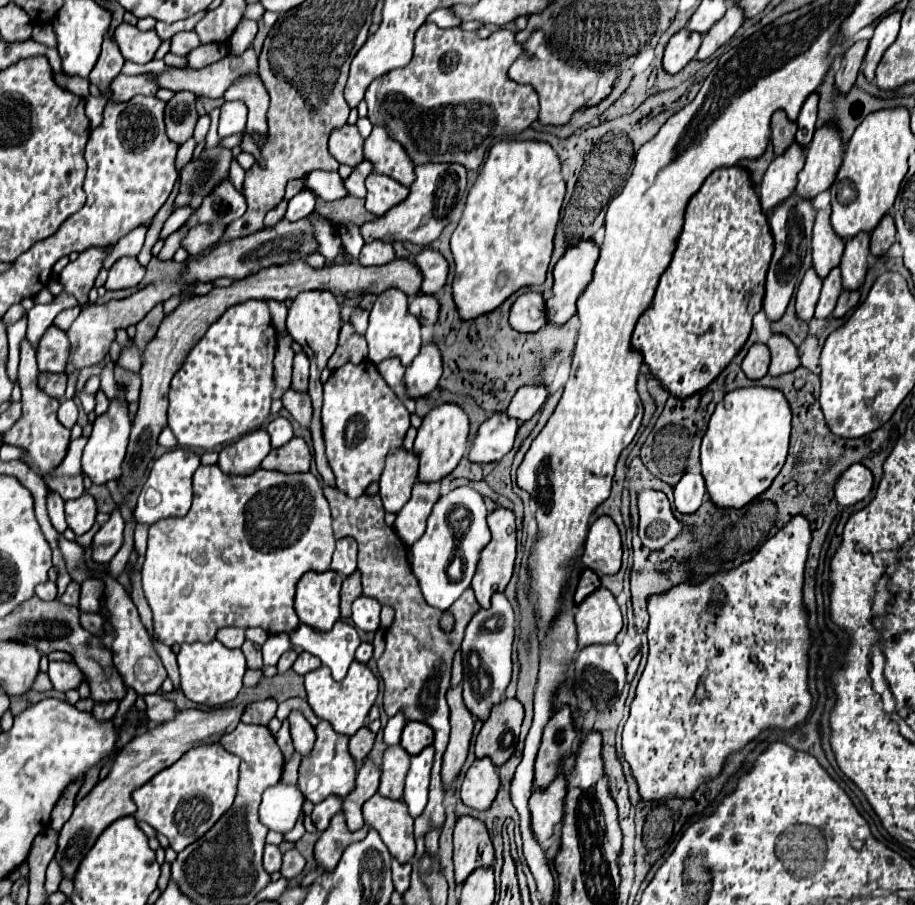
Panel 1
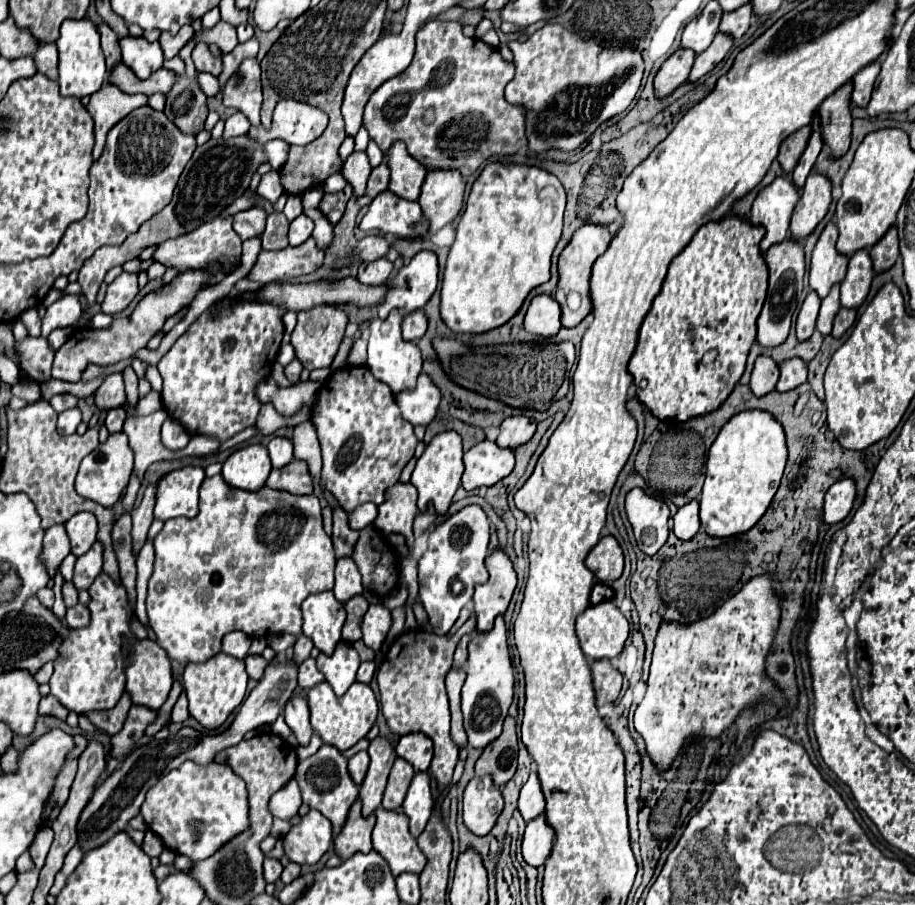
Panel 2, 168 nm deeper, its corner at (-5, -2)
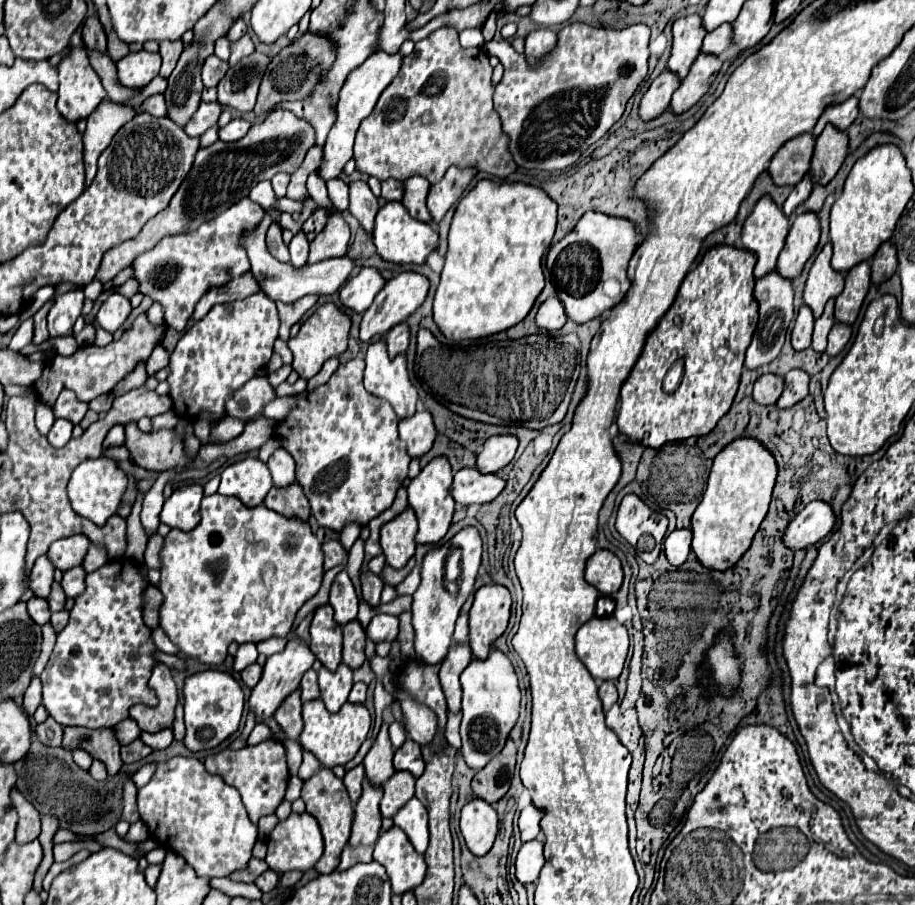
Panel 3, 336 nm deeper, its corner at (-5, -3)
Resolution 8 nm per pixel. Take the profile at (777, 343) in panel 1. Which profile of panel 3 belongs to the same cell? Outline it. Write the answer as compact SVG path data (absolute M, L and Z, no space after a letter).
M793 369L785 375L785 391L777 401L779 409L793 407L809 395L809 375L801 369Z

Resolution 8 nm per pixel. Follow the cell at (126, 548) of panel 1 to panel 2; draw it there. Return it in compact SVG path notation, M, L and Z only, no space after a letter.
M161 408L149 416L127 416L123 424L123 432L129 436L131 450L135 452L135 476L143 480L149 464L163 458L177 458L177 452L167 450L161 444L159 430L161 424L169 418L167 410Z

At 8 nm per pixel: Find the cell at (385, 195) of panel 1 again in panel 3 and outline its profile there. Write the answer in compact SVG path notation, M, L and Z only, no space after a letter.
M387 203L377 213L373 243L377 247L377 255L387 263L423 265L427 261L429 253L437 247L437 235L433 233L433 227L431 227L431 237L429 237L429 225L411 219L409 211L401 203Z

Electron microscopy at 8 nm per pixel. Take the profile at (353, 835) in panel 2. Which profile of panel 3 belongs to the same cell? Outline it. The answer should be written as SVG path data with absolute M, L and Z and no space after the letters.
M367 779L363 783L363 795L355 805L355 817L351 827L349 845L373 845L381 833L381 813L379 801L383 797L383 789L371 785Z

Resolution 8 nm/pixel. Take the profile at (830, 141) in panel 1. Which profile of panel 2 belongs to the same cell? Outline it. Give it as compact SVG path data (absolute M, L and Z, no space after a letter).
M811 172L803 186L801 198L791 216L791 236L803 240L823 220L831 204L831 180L825 174Z

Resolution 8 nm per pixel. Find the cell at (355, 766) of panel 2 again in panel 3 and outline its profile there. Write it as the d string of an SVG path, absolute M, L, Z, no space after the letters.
M357 765L355 769L347 771L347 775L343 779L343 785L345 785L345 789L347 789L347 793L349 793L353 803L357 803L357 799L361 797L361 783L363 783L363 779L365 779L363 765Z

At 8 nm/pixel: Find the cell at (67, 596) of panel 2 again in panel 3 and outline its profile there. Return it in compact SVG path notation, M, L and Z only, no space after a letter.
M59 583L51 585L51 593L47 597L47 603L49 603L51 611L61 611L63 609L63 605L65 605L65 593L61 591Z

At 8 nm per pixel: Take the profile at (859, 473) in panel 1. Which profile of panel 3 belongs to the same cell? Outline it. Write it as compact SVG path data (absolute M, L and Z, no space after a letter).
M813 501L801 513L793 517L789 527L785 529L781 541L787 549L807 549L823 539L835 525L835 515L829 503Z

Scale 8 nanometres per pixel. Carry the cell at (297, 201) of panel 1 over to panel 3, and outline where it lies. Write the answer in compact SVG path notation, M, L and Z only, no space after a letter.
M303 231L293 237L293 241L289 243L289 251L291 251L291 265L295 269L305 267L307 257L309 257L309 241L307 241L307 237L305 237Z

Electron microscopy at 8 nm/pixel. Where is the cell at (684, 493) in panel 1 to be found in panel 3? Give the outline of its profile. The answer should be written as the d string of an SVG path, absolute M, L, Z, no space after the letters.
M675 529L665 539L665 555L673 567L681 567L687 561L687 555L691 553L689 543L691 543L691 529Z

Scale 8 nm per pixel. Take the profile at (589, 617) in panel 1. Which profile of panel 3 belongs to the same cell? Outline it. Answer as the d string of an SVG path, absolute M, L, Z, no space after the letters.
M593 617L589 623L585 623L579 631L577 631L577 655L579 659L585 663L587 671L591 673L591 677L599 683L603 681L615 681L625 665L625 657L627 657L627 647L629 647L629 637L627 637L627 629L625 625L617 623L615 617Z

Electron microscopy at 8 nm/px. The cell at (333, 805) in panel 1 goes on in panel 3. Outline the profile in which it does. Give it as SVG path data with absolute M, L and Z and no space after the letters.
M291 813L287 819L279 821L275 825L275 829L269 835L267 841L267 857L265 863L271 871L275 873L287 873L293 869L299 871L307 871L313 867L313 863L317 863L317 859L323 855L323 847L321 847L321 831L317 827L317 821L309 815L309 813Z

